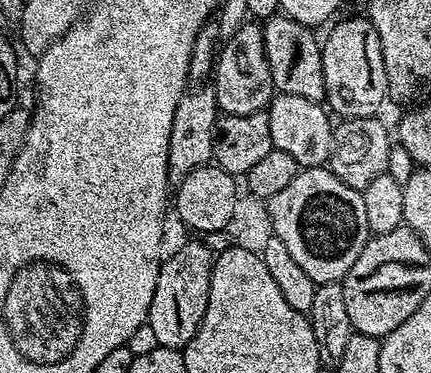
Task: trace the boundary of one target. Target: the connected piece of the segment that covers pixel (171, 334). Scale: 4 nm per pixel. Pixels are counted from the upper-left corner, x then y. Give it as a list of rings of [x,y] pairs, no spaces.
[[[184,243],[160,264],[158,285],[154,285],[154,301],[150,301],[147,326],[154,329],[160,346],[182,349],[192,340],[206,313],[214,251],[204,243]]]

